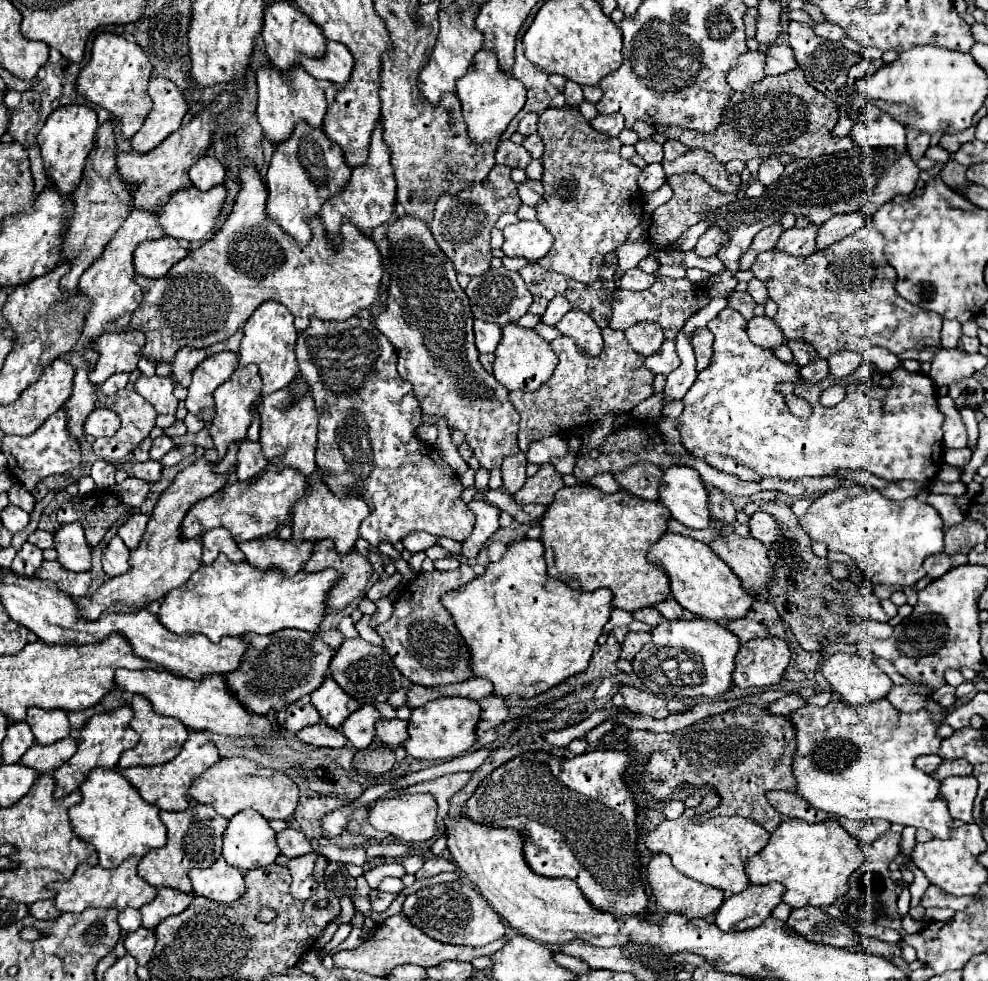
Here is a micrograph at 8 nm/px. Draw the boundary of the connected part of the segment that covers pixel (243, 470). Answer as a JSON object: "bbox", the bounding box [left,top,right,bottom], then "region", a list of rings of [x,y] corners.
{"bbox":[236,441,266,481],"region":[[[244,441],[240,445],[238,453],[238,467],[236,467],[236,477],[238,481],[248,481],[262,473],[266,467],[266,459],[260,453],[260,445],[252,441]]]}

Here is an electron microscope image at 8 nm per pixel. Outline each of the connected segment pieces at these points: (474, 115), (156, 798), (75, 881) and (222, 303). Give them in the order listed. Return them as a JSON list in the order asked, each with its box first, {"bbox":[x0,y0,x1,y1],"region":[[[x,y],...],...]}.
[{"bbox":[456,49,526,143],"region":[[[480,49],[468,73],[456,81],[456,95],[462,103],[462,113],[468,125],[468,135],[472,137],[472,141],[484,143],[500,135],[508,127],[508,123],[516,117],[516,113],[524,107],[526,87],[512,73],[498,69],[496,53]]]},{"bbox":[120,731,220,811],"region":[[[190,731],[188,739],[182,745],[182,751],[172,761],[156,766],[136,766],[130,767],[130,769],[120,769],[120,773],[128,781],[132,781],[132,785],[140,791],[140,795],[144,799],[148,799],[152,805],[156,805],[160,809],[166,809],[166,811],[186,811],[188,807],[192,809],[194,805],[198,805],[198,801],[194,797],[190,797],[190,793],[188,793],[190,785],[206,769],[210,769],[218,761],[220,761],[220,755],[218,755],[216,745],[204,733]]]},{"bbox":[54,857,156,913],"region":[[[128,857],[124,859],[122,865],[114,867],[114,869],[104,869],[100,865],[92,867],[88,863],[82,863],[74,875],[68,879],[68,881],[58,881],[54,883],[54,889],[56,889],[56,907],[62,909],[62,913],[66,911],[74,911],[74,913],[80,913],[88,907],[106,907],[106,909],[126,909],[126,907],[134,907],[134,909],[140,909],[142,905],[150,903],[154,897],[156,897],[156,887],[144,883],[140,877],[138,877],[138,865],[140,857]]]},{"bbox":[128,161,382,363],"region":[[[244,161],[240,165],[240,193],[214,237],[190,251],[164,277],[134,277],[134,283],[142,289],[142,301],[132,313],[128,329],[138,329],[146,335],[146,347],[142,349],[146,359],[172,363],[172,357],[182,347],[206,349],[226,341],[244,327],[252,311],[264,301],[282,303],[296,317],[298,331],[310,325],[312,315],[324,321],[344,321],[376,303],[382,259],[372,239],[344,219],[340,227],[342,243],[332,245],[322,223],[314,219],[312,241],[302,247],[280,225],[268,221],[266,199],[268,189],[256,163]]]}]

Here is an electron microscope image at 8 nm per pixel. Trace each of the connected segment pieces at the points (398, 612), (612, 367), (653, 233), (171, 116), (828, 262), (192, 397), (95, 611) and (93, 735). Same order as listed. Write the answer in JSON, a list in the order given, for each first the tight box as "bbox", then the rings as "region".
[{"bbox":[376,565,476,687],"region":[[[460,565],[456,571],[434,569],[432,573],[420,573],[402,589],[400,599],[394,603],[392,617],[376,627],[376,633],[384,639],[384,649],[388,649],[394,665],[412,683],[424,687],[440,687],[474,677],[470,667],[470,649],[458,633],[452,615],[440,603],[444,593],[466,585],[474,577],[476,573],[470,565]]]},{"bbox":[508,327,654,453],"region":[[[606,327],[602,329],[602,337],[606,337],[606,341],[598,357],[584,353],[570,337],[554,339],[550,345],[558,353],[560,361],[548,383],[532,393],[510,393],[508,399],[520,413],[518,447],[522,453],[532,441],[538,441],[540,437],[556,433],[566,435],[570,431],[570,425],[588,431],[606,413],[626,413],[654,393],[654,373],[644,367],[644,357],[636,355],[636,351],[632,351],[632,347],[624,341],[624,333]]]},{"bbox":[648,173,736,249],"region":[[[694,173],[668,177],[668,185],[674,189],[674,197],[652,213],[652,225],[648,227],[650,243],[656,247],[662,247],[662,249],[670,249],[690,225],[696,225],[704,217],[706,209],[720,209],[720,207],[736,201],[736,193],[726,193],[726,195],[716,193],[716,189],[712,189],[712,185],[708,185],[702,177],[698,177]]]},{"bbox":[132,79,186,153],"region":[[[152,79],[146,93],[152,99],[152,107],[144,119],[142,129],[132,137],[132,149],[138,153],[148,153],[158,147],[182,125],[186,115],[186,101],[180,97],[176,85],[170,85],[168,79]]]},{"bbox":[750,225,942,359],"region":[[[866,225],[854,235],[848,235],[842,241],[836,241],[808,257],[792,257],[778,249],[764,251],[758,255],[750,271],[756,279],[766,283],[770,299],[776,301],[778,313],[774,317],[774,323],[778,325],[778,329],[782,329],[784,337],[806,339],[824,359],[838,349],[852,349],[864,353],[866,349],[880,345],[898,355],[906,349],[926,349],[940,345],[942,317],[936,313],[916,309],[916,305],[912,305],[896,293],[896,273],[884,257],[884,235],[876,231],[874,225]]]},{"bbox":[184,351,240,423],"region":[[[222,351],[204,359],[192,373],[192,383],[184,401],[186,409],[206,423],[212,421],[216,413],[212,393],[218,385],[230,379],[230,375],[236,371],[236,365],[240,365],[240,355],[232,351]]]},{"bbox":[78,457,228,621],"region":[[[200,457],[194,465],[186,467],[176,475],[172,485],[160,495],[158,503],[154,505],[154,511],[150,515],[140,545],[134,551],[130,551],[130,569],[124,575],[108,579],[90,597],[90,603],[78,611],[82,619],[96,621],[104,611],[134,613],[138,609],[144,609],[148,603],[162,599],[166,591],[176,589],[190,579],[190,575],[200,567],[202,545],[200,545],[200,537],[192,541],[180,539],[180,525],[194,503],[202,501],[204,497],[210,497],[212,493],[216,493],[226,485],[228,475],[218,475],[212,471],[212,467],[214,463]]]},{"bbox":[54,705,138,799],"region":[[[122,705],[114,711],[106,711],[106,713],[98,713],[98,715],[92,715],[82,731],[80,731],[80,739],[78,739],[78,751],[62,765],[54,771],[54,779],[56,779],[56,791],[54,795],[58,799],[66,797],[68,793],[76,791],[84,779],[88,777],[88,773],[94,769],[94,767],[104,767],[104,769],[114,769],[118,765],[118,759],[120,755],[126,751],[126,749],[132,749],[136,743],[138,743],[138,733],[130,727],[130,721],[132,721],[134,713],[128,705]]]}]

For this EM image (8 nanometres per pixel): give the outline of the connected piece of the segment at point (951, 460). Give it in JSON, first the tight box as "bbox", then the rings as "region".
{"bbox":[944,449,972,469],"region":[[[946,449],[944,451],[944,461],[952,467],[960,467],[964,469],[968,463],[970,463],[970,457],[972,457],[972,451],[970,449]]]}

